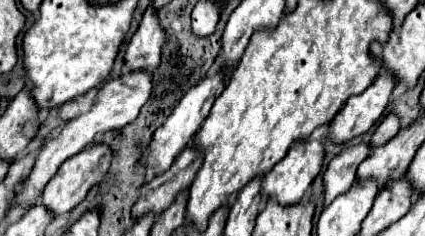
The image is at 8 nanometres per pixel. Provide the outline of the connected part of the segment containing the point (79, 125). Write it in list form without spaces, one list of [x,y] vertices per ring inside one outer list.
[[[130,71],[130,73],[120,75],[118,79],[106,81],[106,83],[100,87],[100,95],[98,95],[96,105],[94,105],[88,113],[84,113],[84,115],[80,115],[80,117],[76,117],[76,119],[70,119],[70,121],[64,125],[64,129],[60,131],[58,137],[52,137],[50,141],[46,141],[46,143],[42,145],[42,151],[40,151],[40,155],[38,155],[38,159],[36,159],[36,165],[34,165],[30,177],[26,179],[22,191],[18,193],[16,203],[18,203],[18,205],[26,205],[26,207],[34,205],[34,203],[36,203],[36,197],[40,195],[40,191],[44,189],[44,185],[54,177],[54,173],[58,171],[58,167],[60,167],[66,159],[70,159],[72,155],[80,153],[84,147],[92,145],[98,135],[102,135],[102,133],[106,133],[106,131],[112,131],[112,129],[122,129],[124,125],[132,123],[132,121],[138,117],[142,105],[150,99],[152,87],[154,87],[154,77],[152,77],[150,71]]]

